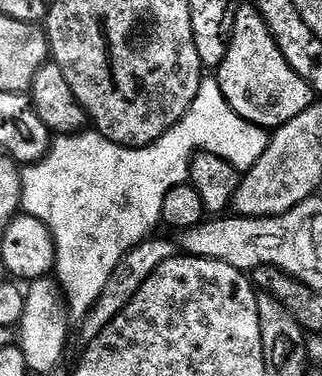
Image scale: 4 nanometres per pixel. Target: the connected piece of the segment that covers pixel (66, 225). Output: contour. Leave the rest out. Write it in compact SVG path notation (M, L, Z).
M213 76L202 77L199 96L195 96L185 117L151 146L120 146L102 134L84 133L54 137L44 158L33 165L26 165L20 171L20 209L38 218L49 229L55 251L55 281L60 286L64 305L69 305L70 312L77 320L84 318L95 300L99 300L101 290L107 287L111 274L123 256L142 240L148 239L157 225L162 225L164 197L177 185L188 183L189 160L195 153L193 145L196 142L205 142L204 153L226 158L236 170L244 172L263 156L270 140L265 128L241 119L232 110L220 90L218 79Z

